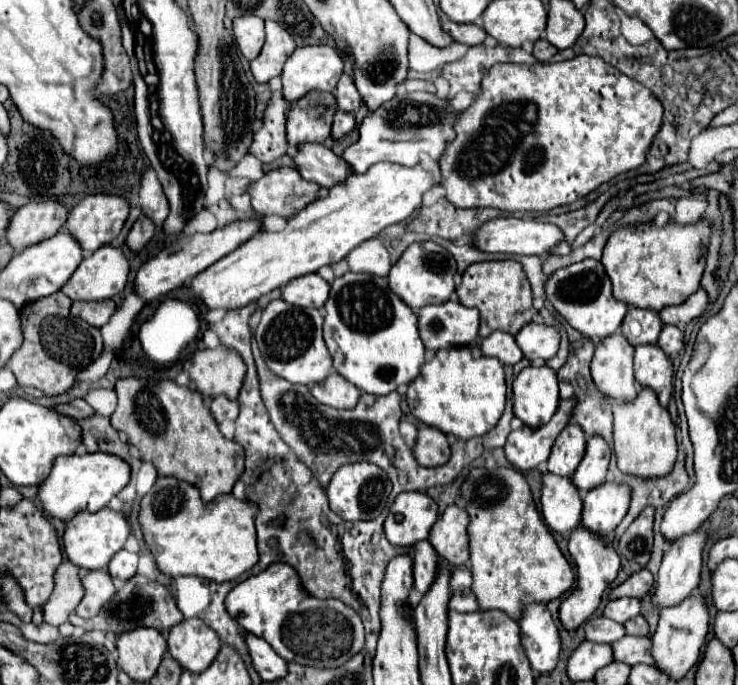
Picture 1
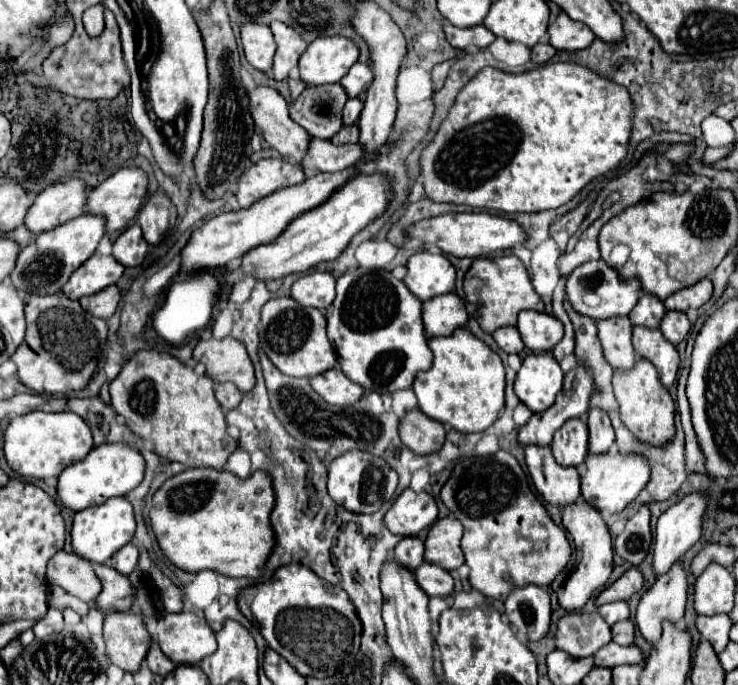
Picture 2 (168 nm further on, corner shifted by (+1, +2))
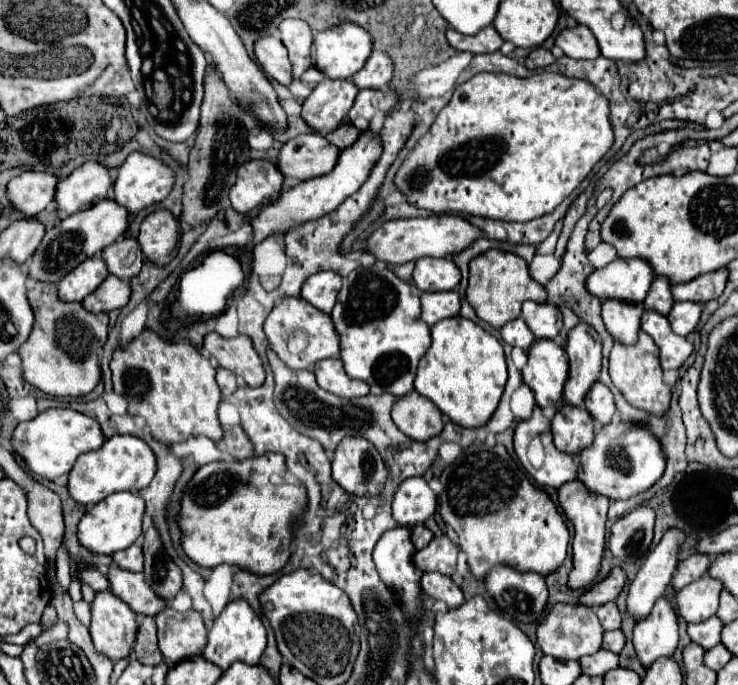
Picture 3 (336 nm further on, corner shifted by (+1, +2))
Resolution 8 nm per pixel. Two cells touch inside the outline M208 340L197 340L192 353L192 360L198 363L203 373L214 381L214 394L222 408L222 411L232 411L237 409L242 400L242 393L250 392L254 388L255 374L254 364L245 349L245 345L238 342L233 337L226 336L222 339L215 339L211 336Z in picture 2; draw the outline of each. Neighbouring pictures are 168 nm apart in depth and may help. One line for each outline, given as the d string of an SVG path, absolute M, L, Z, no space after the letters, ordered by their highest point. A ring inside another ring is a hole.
M226 336L208 340L197 340L192 353L192 360L198 363L203 373L212 378L214 383L233 383L242 393L254 388L254 364L245 349L245 345L233 337Z
M230 382L214 383L214 394L224 413L237 409L242 400L242 392Z

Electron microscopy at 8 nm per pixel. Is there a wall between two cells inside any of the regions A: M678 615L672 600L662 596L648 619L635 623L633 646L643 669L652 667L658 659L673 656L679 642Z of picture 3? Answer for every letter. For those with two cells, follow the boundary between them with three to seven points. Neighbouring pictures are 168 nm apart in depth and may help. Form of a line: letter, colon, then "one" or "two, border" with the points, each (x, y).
A: one

